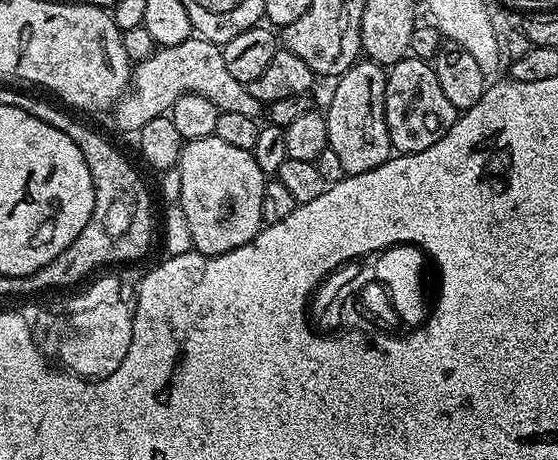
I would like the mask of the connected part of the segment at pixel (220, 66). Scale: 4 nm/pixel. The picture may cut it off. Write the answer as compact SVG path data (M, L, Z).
M193 35L185 43L162 46L158 48L149 59L138 62L131 74L131 83L126 93L115 102L113 114L115 113L115 125L119 129L131 135L138 134L138 131L150 119L164 116L170 112L173 103L185 93L195 93L205 95L210 101L223 111L236 112L239 115L246 115L249 118L260 120L262 113L264 116L265 105L249 94L247 87L230 74L223 55L222 48L203 38Z

